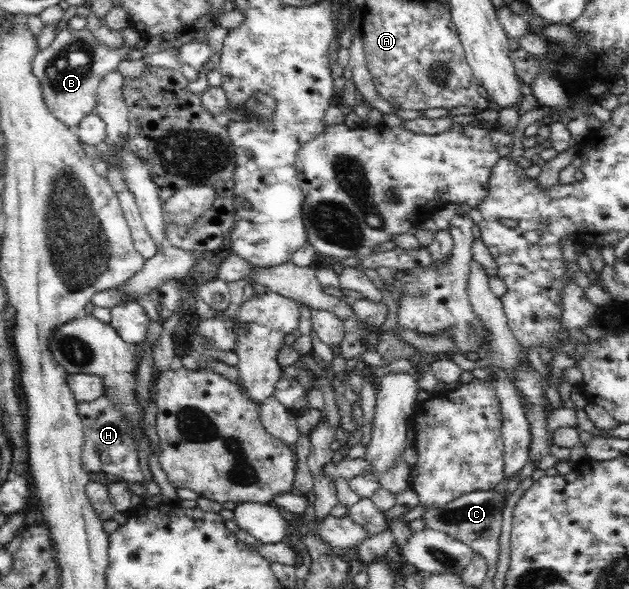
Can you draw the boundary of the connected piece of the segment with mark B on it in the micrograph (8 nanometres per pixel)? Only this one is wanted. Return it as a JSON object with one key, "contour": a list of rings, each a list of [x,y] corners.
{"contour":[[[67,25],[60,28],[49,48],[39,50],[31,70],[42,87],[42,98],[50,112],[68,129],[75,130],[95,110],[97,88],[102,77],[117,69],[128,59],[132,50],[127,43],[126,46],[113,50],[101,44],[90,30],[71,30]]]}

